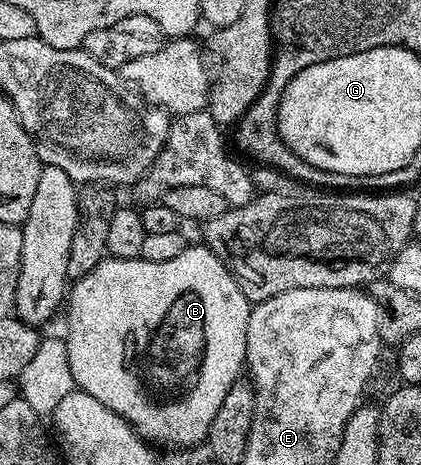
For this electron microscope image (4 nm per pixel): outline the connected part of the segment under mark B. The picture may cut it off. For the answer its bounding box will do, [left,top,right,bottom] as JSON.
[64,244,251,446]

